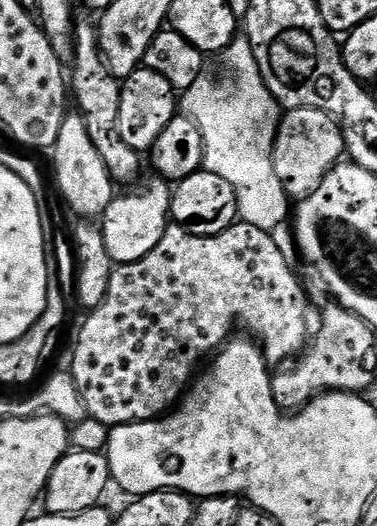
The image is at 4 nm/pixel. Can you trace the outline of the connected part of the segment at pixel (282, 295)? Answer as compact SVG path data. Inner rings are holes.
M237 220L236 224L231 225L226 231L209 237L190 235L190 231L186 231L181 225L172 223L169 224L158 245L148 255L143 255L142 259L138 259L137 262L116 265L110 275L106 299L102 299L100 306L85 316L88 318L85 319L84 326L81 327L80 334L76 337L76 346L72 349L70 372L78 387L78 395L82 395L82 403L86 407L88 417L96 420L100 425L115 427L133 425L139 421L155 421L156 418L165 416L183 398L186 390L191 386L201 368L200 360L208 356L211 358L233 336L232 325L240 324L242 328L249 329L249 331L244 331L251 334L258 342L269 366L280 367L293 360L310 340L308 301L304 298L304 289L300 286L300 281L296 278L291 263L284 258L284 253L280 250L276 239L273 234L262 231L262 227L250 227L250 223L241 220Z

